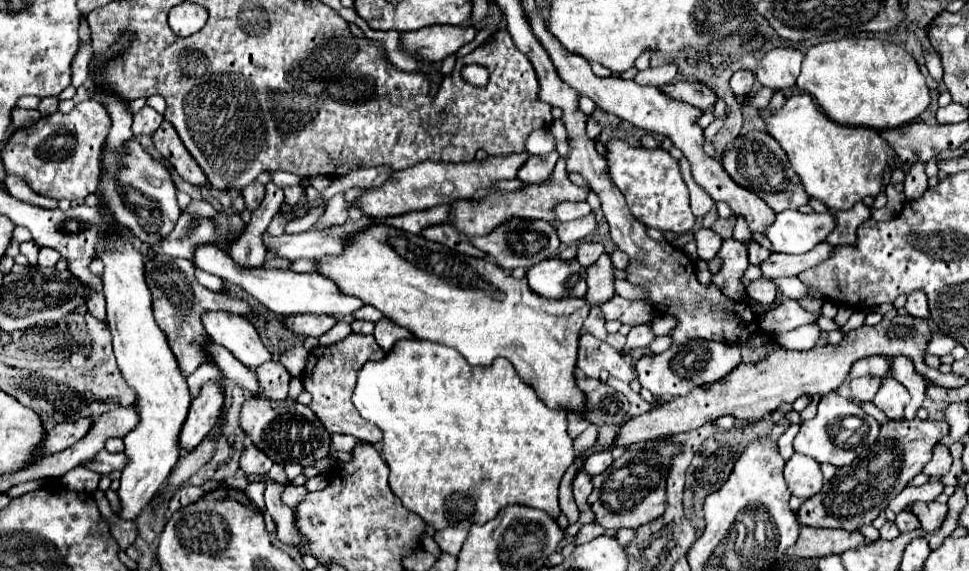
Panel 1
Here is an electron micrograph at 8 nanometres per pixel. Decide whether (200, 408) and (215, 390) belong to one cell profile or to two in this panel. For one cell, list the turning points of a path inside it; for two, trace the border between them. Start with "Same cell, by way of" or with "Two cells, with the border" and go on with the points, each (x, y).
Same cell, by way of (199, 405)

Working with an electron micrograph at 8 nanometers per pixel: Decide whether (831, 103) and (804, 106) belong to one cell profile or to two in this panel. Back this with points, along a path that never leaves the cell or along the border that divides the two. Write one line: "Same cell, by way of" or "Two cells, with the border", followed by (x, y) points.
Two cells, with the border (803, 93), (812, 96), (818, 107), (837, 124), (842, 124), (843, 126), (862, 126), (863, 128), (874, 128), (880, 131)

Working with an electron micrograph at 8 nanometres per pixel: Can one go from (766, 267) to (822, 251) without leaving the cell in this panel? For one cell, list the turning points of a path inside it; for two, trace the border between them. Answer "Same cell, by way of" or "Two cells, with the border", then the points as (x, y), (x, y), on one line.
Same cell, by way of (769, 269)

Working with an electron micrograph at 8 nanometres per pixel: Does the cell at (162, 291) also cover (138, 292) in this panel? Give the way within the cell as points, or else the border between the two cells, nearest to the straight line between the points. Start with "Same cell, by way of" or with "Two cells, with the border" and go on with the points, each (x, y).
Two cells, with the border (146, 259), (145, 276), (152, 294), (153, 314), (157, 321), (157, 326), (161, 328), (162, 333), (165, 333), (169, 346)

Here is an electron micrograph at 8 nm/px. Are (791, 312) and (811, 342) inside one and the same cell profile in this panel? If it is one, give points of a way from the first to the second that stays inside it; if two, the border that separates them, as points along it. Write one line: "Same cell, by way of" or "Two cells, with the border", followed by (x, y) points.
Two cells, with the border (775, 335), (780, 334), (781, 332), (788, 332), (794, 330), (795, 328), (804, 325), (817, 323)

